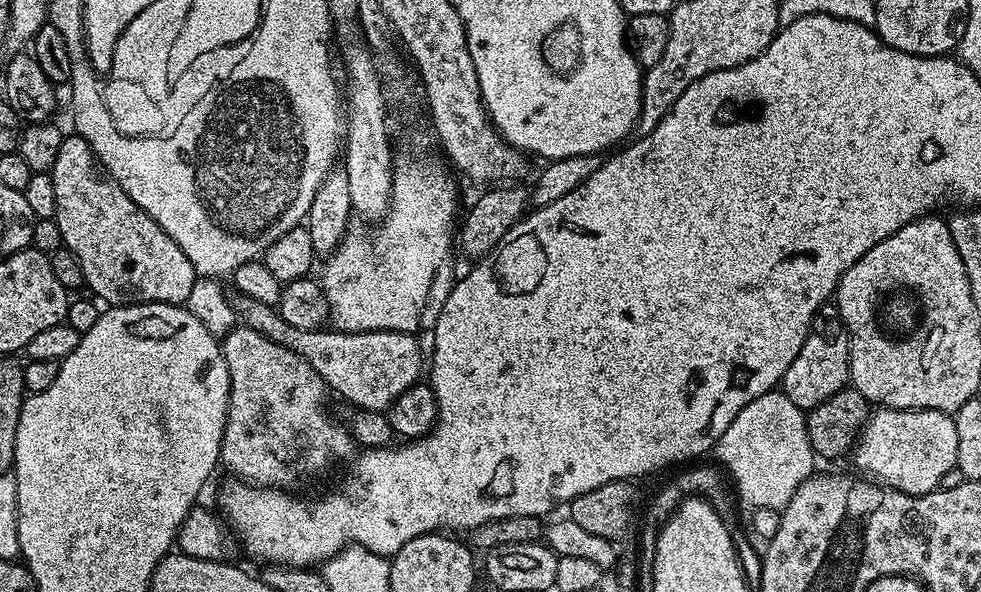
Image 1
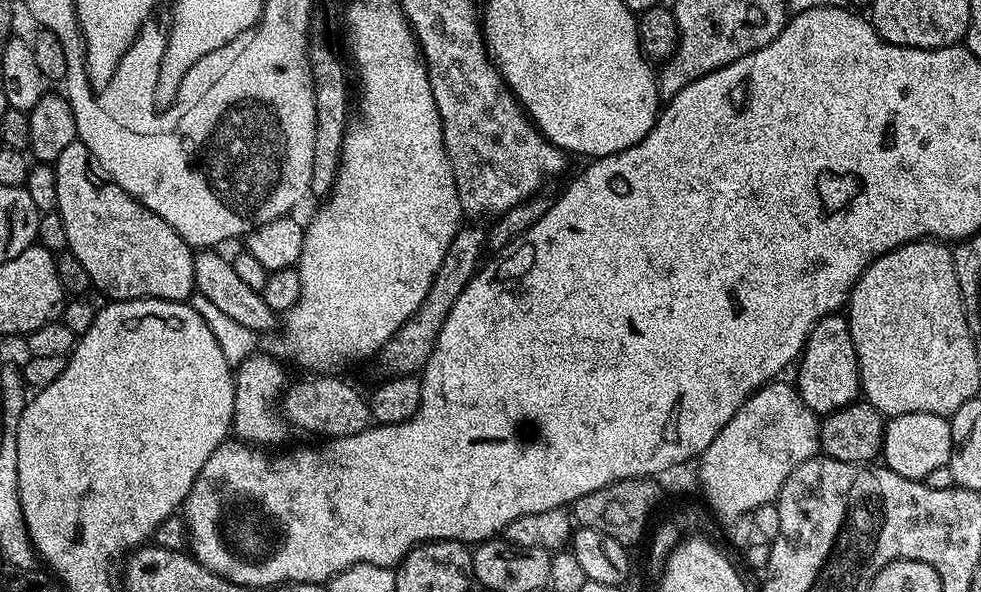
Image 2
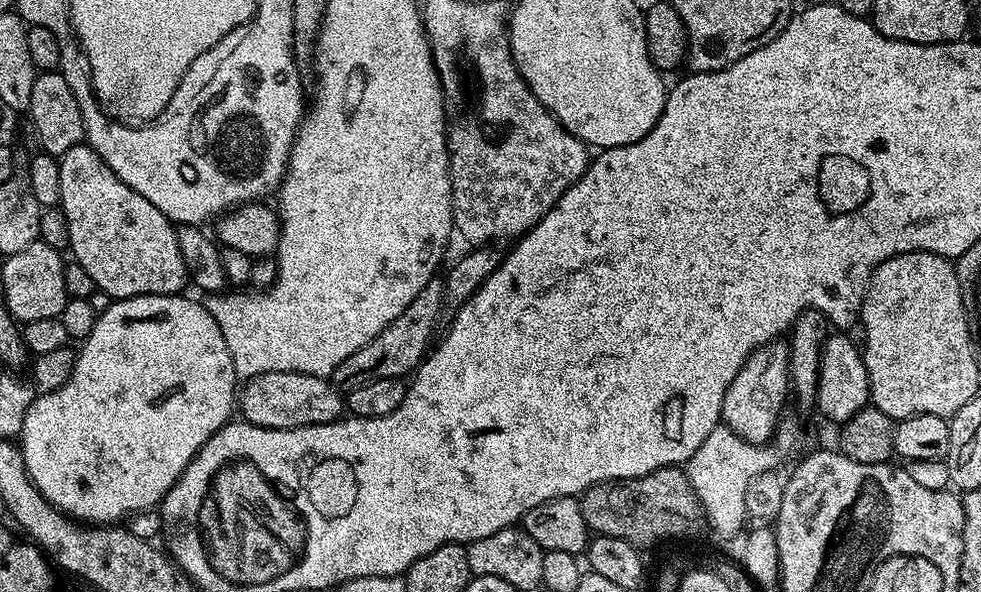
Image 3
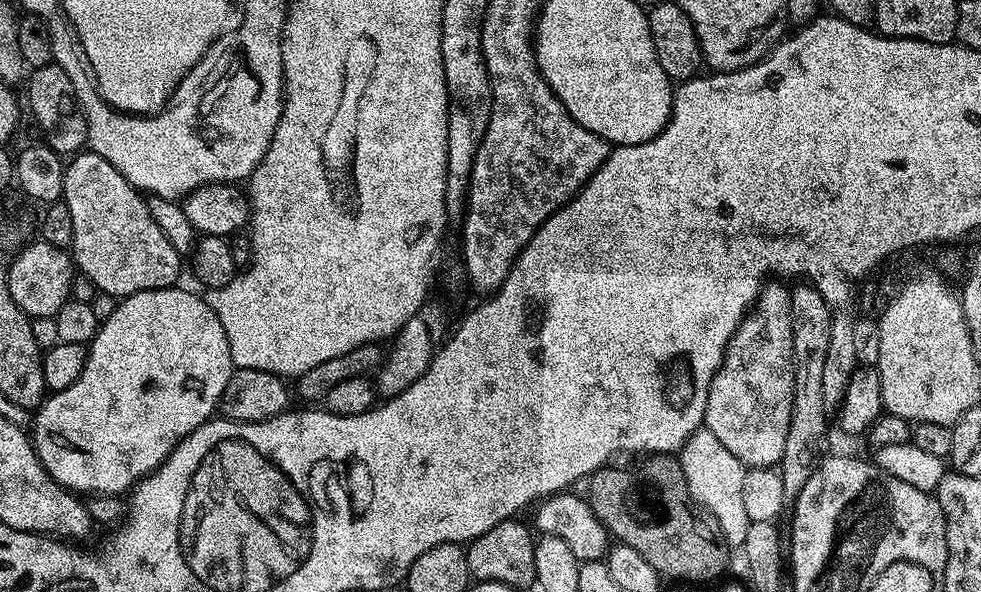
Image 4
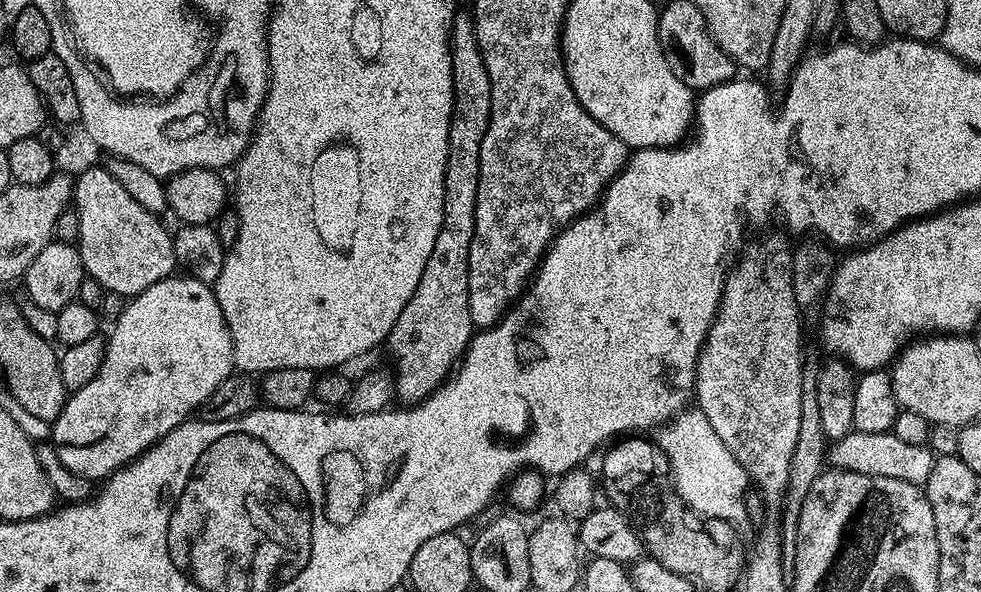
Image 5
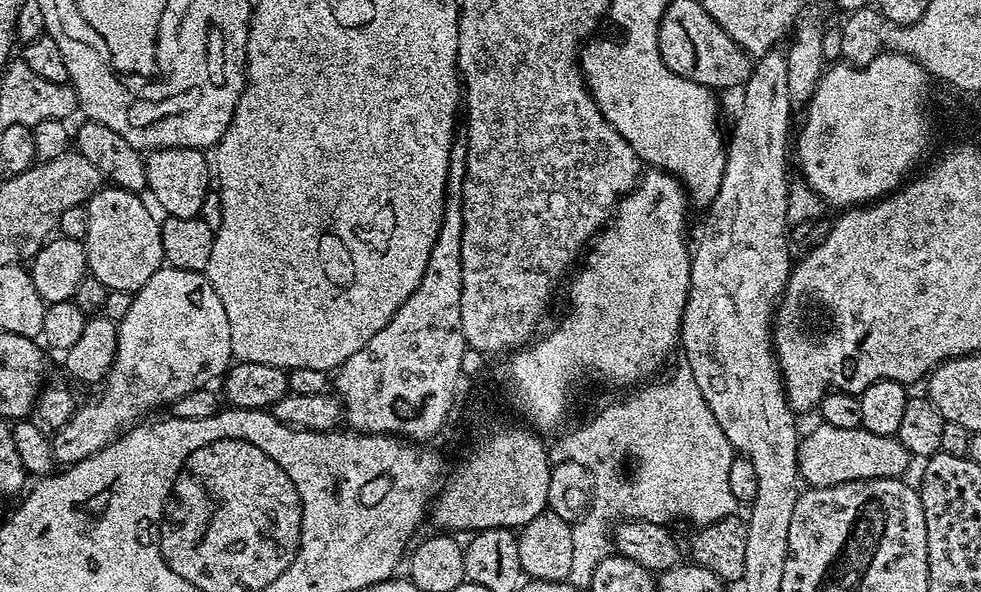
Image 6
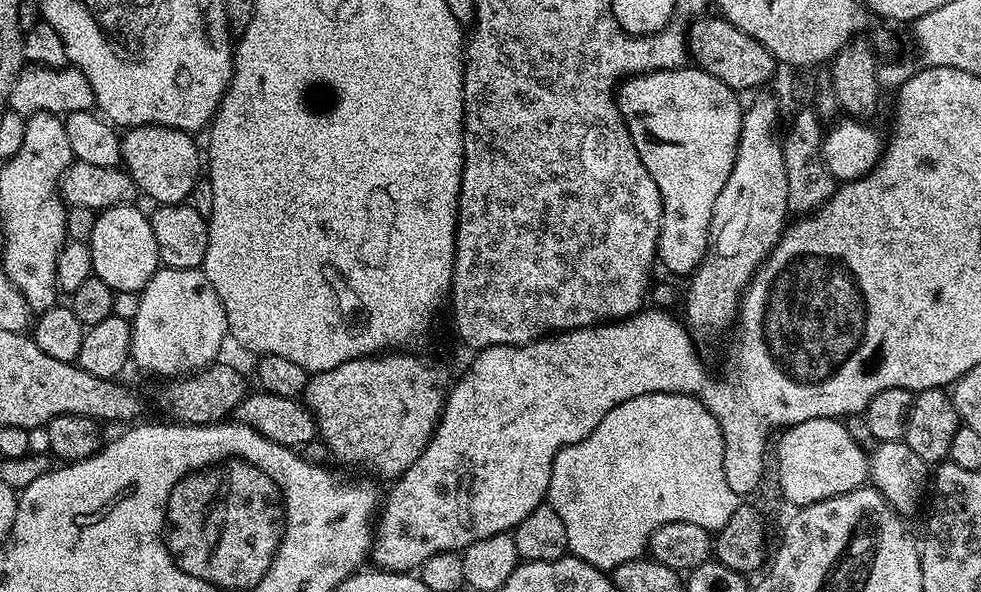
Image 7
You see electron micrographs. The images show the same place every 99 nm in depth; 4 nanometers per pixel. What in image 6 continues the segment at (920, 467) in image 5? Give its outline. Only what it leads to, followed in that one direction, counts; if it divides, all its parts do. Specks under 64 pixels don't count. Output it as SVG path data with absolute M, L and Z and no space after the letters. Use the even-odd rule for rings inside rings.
M823 422L813 432L803 433L796 450L800 479L813 488L838 486L842 482L873 480L874 478L903 477L908 468L910 453L895 436L870 434L865 428L839 428Z

